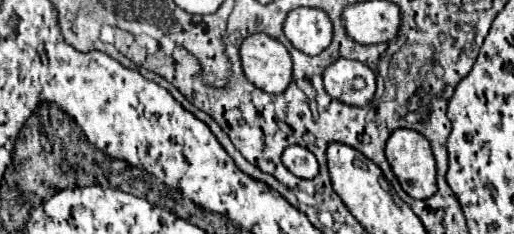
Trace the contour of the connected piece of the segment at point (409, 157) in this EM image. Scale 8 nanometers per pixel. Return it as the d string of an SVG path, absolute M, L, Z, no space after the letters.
M406 128L394 130L394 134L388 138L388 144L386 144L386 158L408 196L412 196L416 200L428 200L430 196L436 194L436 190L438 190L436 164L434 164L430 144L422 134L418 134L414 130L406 130Z

